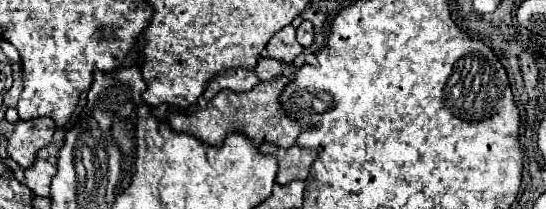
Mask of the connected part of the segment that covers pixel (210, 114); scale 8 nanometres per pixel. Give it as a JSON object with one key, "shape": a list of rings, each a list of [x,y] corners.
{"shape":[[[272,77],[270,81],[260,81],[254,89],[242,91],[242,93],[230,93],[228,89],[220,91],[214,99],[206,103],[204,109],[197,109],[196,113],[184,115],[184,113],[170,113],[168,125],[178,133],[188,133],[206,145],[220,147],[224,139],[232,133],[240,133],[248,137],[254,145],[260,143],[274,143],[276,147],[288,149],[296,143],[296,137],[306,129],[306,125],[298,125],[298,121],[290,121],[280,109],[278,109],[278,97],[282,89],[286,87],[288,77]]]}

